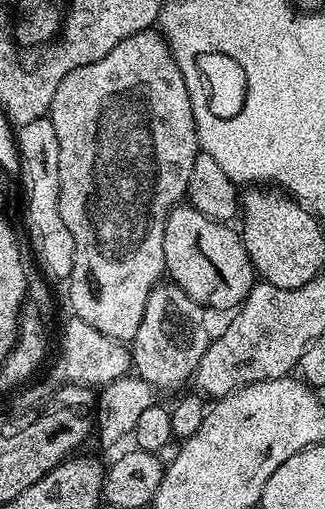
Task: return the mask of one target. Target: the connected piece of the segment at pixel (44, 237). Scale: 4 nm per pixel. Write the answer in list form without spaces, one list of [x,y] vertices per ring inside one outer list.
[[[49,117],[32,120],[32,124],[17,127],[16,141],[21,170],[22,194],[26,197],[26,230],[34,245],[38,262],[47,270],[49,277],[69,279],[74,267],[74,241],[64,216],[60,216],[60,144],[56,144],[56,128]]]

